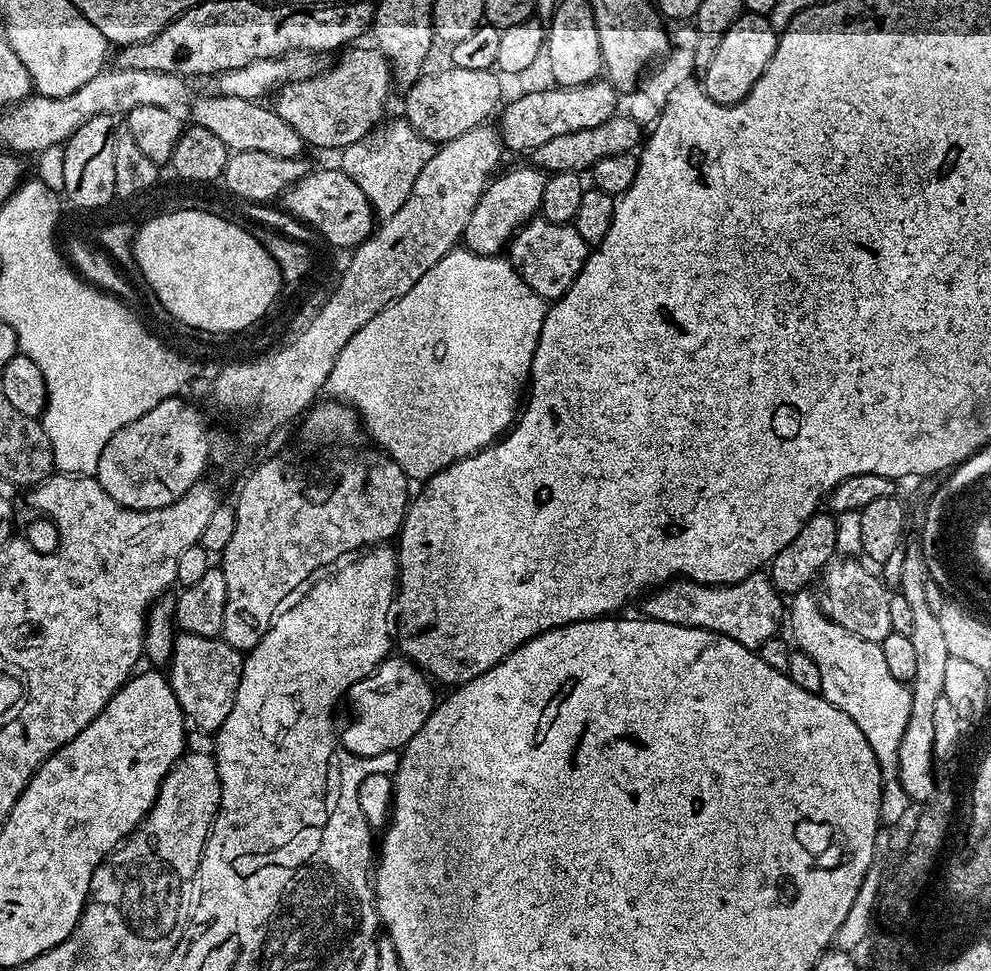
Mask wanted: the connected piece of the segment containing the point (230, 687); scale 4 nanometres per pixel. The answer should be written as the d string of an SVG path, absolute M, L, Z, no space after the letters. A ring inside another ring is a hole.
M189 632L177 635L166 675L178 698L178 706L184 711L191 727L193 724L208 734L215 734L220 729L230 710L234 710L234 698L238 694L238 682L243 669L244 656L223 638Z

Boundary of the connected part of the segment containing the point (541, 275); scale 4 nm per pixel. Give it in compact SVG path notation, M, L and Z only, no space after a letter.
M533 218L522 225L512 237L507 249L506 259L512 268L545 302L555 302L570 290L574 278L588 261L590 251L575 226L568 222L557 222L547 218Z

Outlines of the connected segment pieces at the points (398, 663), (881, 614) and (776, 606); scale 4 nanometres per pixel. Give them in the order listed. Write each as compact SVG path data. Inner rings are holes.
M400 654L389 655L388 659L383 660L374 671L366 678L362 678L350 693L352 700L352 721L348 725L339 729L338 735L340 743L344 749L352 752L356 756L377 756L387 752L399 753L408 743L418 730L430 718L433 708L438 703L438 695L434 689L433 681L421 669L417 668L411 660Z
M844 558L841 561L841 564L833 563L823 573L824 596L819 597L820 606L835 624L850 630L850 634L879 644L892 632L890 626L892 596L889 589L875 571L871 572L873 569L867 563L856 558ZM860 562L862 564L859 564Z
M763 571L747 576L737 584L696 584L692 580L677 578L645 595L643 600L643 615L649 620L705 628L753 650L759 650L779 633L776 631L780 624L782 628L782 617L786 612L781 593Z

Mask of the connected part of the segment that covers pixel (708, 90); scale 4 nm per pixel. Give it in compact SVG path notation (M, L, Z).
M745 12L720 35L714 58L710 59L710 67L702 77L702 91L719 104L737 104L746 98L754 82L762 78L762 70L766 70L766 62L770 62L774 54L777 39L777 29L772 27L768 17Z

